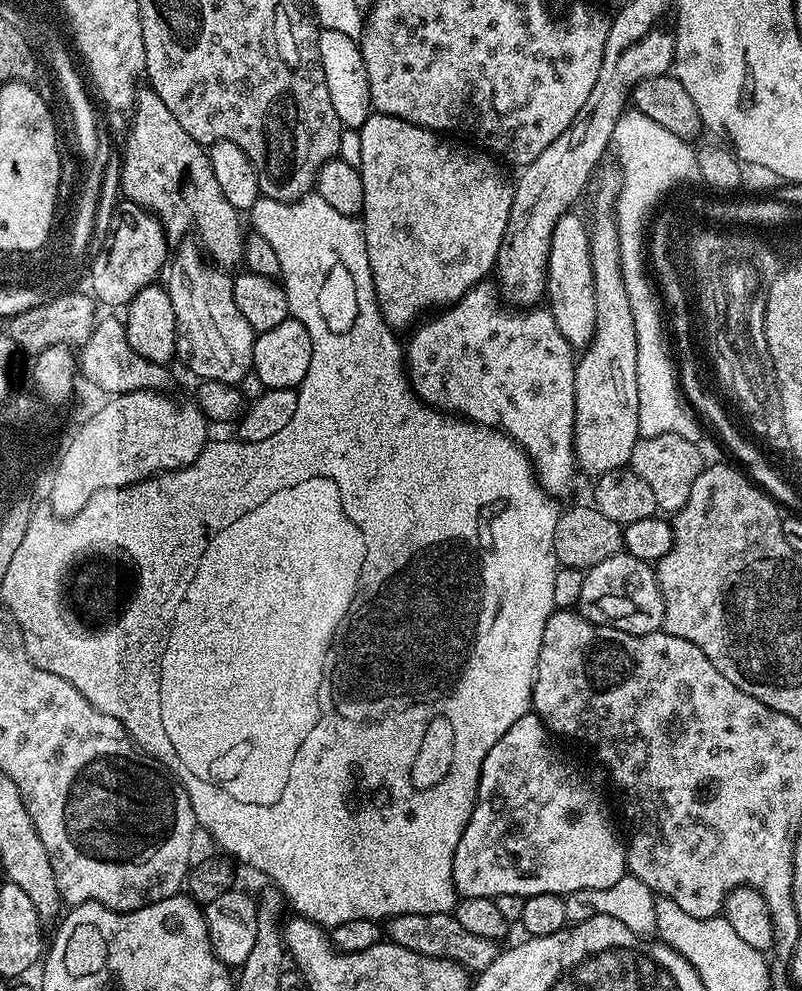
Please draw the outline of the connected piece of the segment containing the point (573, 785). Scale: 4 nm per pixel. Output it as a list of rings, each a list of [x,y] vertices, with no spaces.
[[[529,714],[518,718],[494,746],[490,746],[490,754],[482,762],[482,774],[478,782],[476,791],[476,805],[472,811],[470,822],[466,830],[462,830],[462,838],[458,842],[458,850],[454,850],[454,874],[452,881],[456,887],[457,893],[461,897],[469,896],[478,898],[479,896],[491,896],[493,898],[500,895],[518,895],[525,898],[534,894],[554,893],[556,895],[567,895],[572,891],[584,889],[608,889],[614,887],[616,882],[627,873],[627,849],[617,832],[614,830],[614,824],[610,812],[599,792],[599,790],[556,749],[557,741],[554,739],[548,727],[540,721],[539,716]]]

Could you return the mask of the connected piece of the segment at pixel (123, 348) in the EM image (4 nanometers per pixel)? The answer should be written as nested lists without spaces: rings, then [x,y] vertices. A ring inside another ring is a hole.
[[[112,316],[97,319],[96,329],[79,349],[78,368],[92,384],[112,396],[121,396],[127,392],[159,392],[167,389],[168,368],[158,362],[150,362],[130,346],[126,338],[123,319]]]

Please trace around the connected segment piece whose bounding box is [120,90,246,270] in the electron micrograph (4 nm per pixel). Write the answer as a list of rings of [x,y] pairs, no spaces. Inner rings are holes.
[[[142,90],[137,92],[130,114],[138,114],[142,130],[126,134],[132,139],[130,166],[128,170],[121,170],[126,178],[121,178],[120,186],[130,186],[122,193],[130,194],[127,203],[142,206],[158,217],[169,241],[183,241],[187,237],[184,235],[193,228],[200,235],[198,244],[207,259],[221,270],[232,270],[244,259],[246,220],[240,217],[243,216],[241,209],[226,202],[218,181],[214,179],[214,169],[210,167],[205,145],[182,130],[182,122],[170,114],[166,102],[162,102],[156,92],[144,90],[144,108]]]

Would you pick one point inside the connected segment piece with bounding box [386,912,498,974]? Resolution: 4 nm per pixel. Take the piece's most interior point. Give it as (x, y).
(435, 935)

